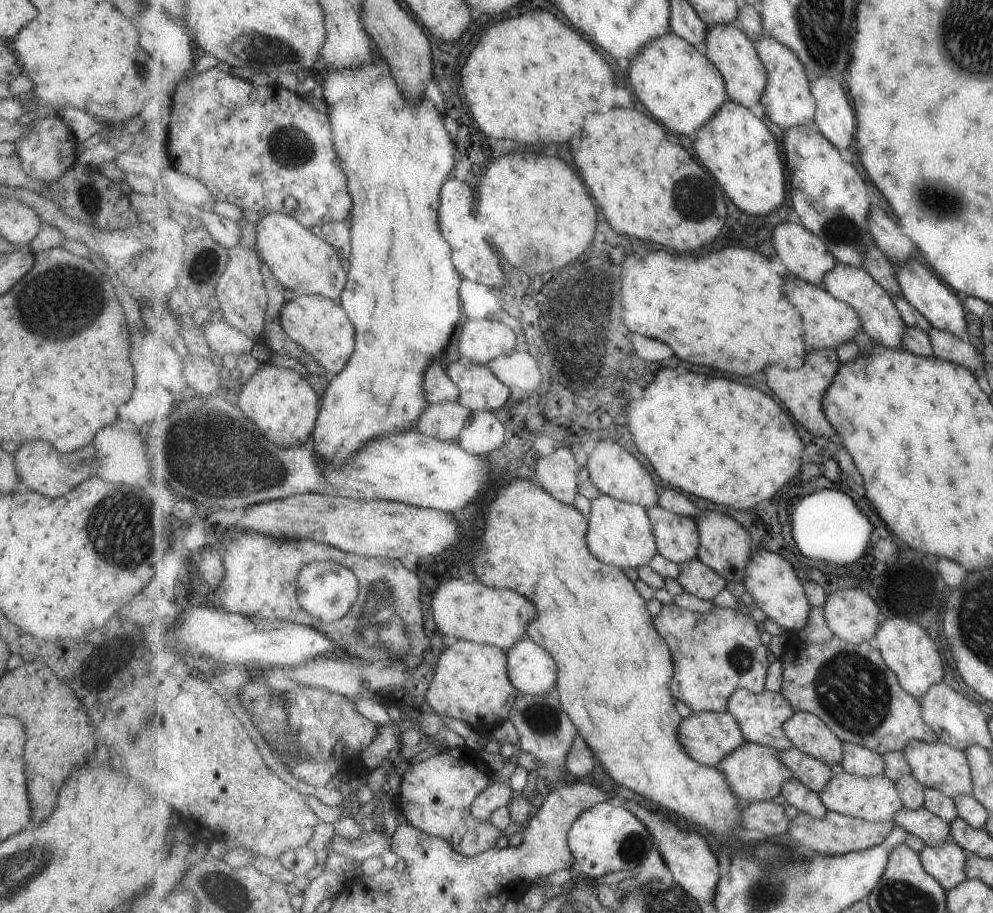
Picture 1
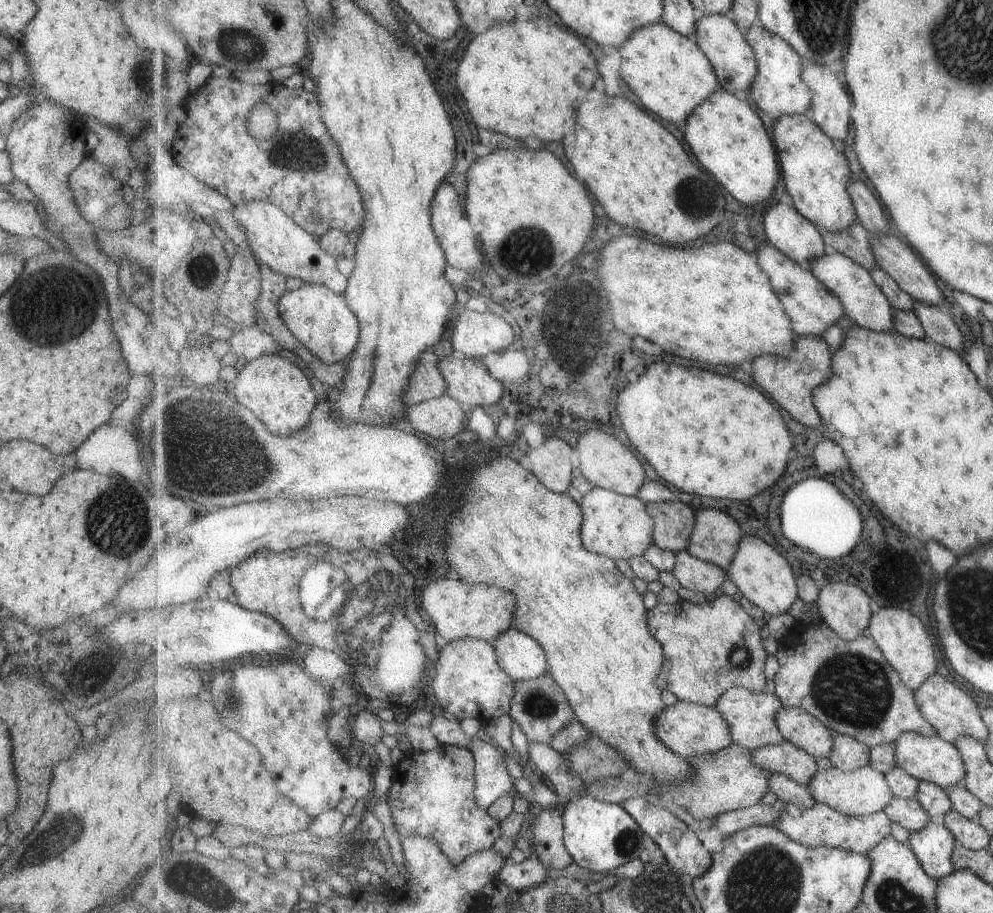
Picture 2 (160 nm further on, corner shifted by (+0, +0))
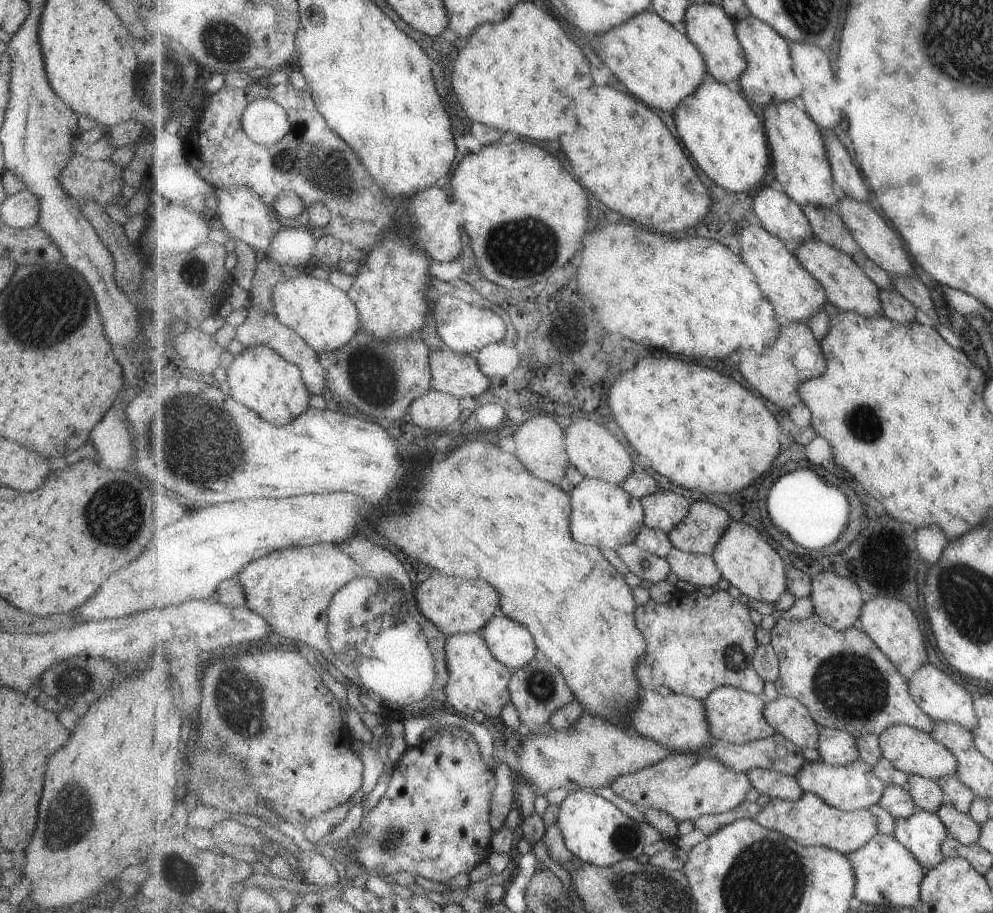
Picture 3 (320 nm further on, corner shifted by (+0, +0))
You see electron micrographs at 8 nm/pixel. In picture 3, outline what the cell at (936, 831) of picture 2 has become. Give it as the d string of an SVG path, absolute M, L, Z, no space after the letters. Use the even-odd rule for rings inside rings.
M920 809L909 818L895 818L893 837L904 844L927 871L946 859L942 844L948 836L948 828L939 813Z

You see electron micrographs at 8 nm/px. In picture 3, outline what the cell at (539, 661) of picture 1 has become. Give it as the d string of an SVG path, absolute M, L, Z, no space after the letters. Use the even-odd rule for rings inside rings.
M499 612L478 632L487 641L491 652L511 670L524 667L535 658L538 646L530 630L524 624Z

